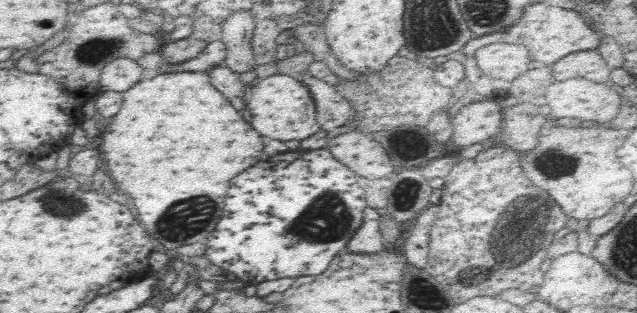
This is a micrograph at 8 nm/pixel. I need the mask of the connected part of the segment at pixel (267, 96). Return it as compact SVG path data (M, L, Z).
M262 71L252 78L247 87L247 111L253 115L253 127L271 139L294 145L319 131L314 99L298 76Z

